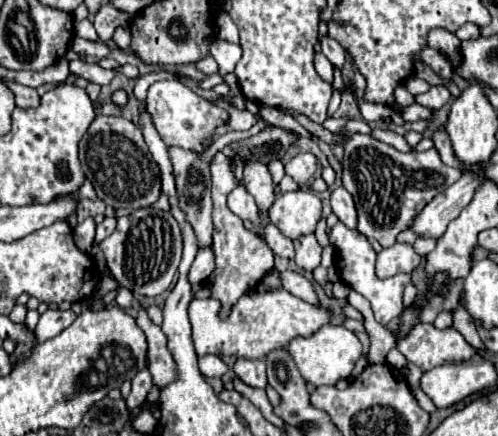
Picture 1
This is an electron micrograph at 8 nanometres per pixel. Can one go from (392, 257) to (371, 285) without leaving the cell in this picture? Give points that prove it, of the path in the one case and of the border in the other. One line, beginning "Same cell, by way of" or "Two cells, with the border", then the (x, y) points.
Two cells, with the border (377, 254), (377, 259), (375, 262), (375, 272), (380, 279), (390, 278), (396, 276), (398, 273), (410, 274)

